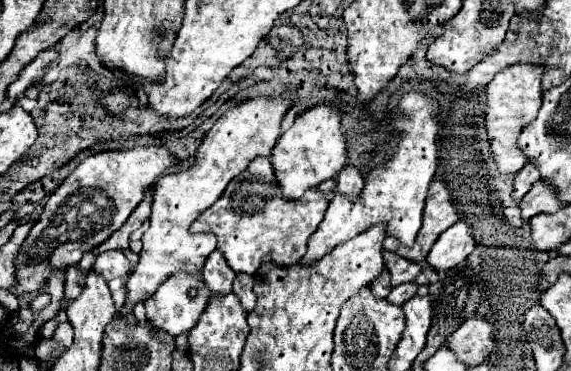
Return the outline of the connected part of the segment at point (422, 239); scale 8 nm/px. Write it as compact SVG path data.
M435 180L431 182L429 194L427 194L427 204L423 210L423 226L421 226L421 232L417 234L413 248L403 246L393 236L385 238L383 248L399 256L411 258L415 262L425 260L425 256L429 254L429 248L433 246L433 240L437 240L437 236L441 236L441 232L445 232L445 228L449 228L449 224L455 224L457 220L459 220L459 214L451 202L449 190L445 188L443 182Z

